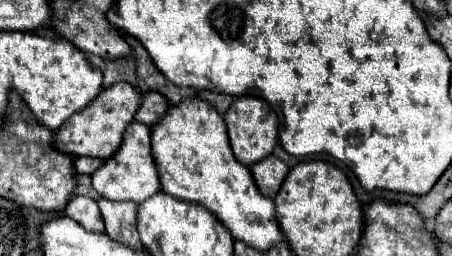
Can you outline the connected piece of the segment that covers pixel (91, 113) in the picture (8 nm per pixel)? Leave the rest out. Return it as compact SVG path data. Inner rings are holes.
M115 83L109 89L103 89L101 95L85 111L73 115L73 119L69 119L65 127L59 127L55 131L53 135L55 147L75 157L83 157L83 155L99 157L99 159L113 157L113 153L117 153L117 149L123 143L125 129L135 121L135 113L141 107L141 101L143 95L131 83Z

